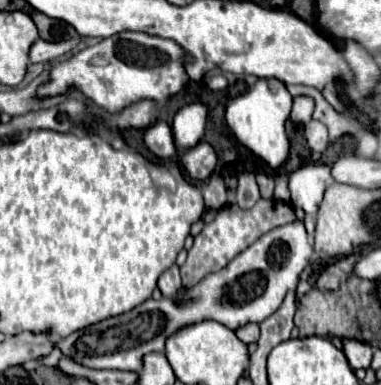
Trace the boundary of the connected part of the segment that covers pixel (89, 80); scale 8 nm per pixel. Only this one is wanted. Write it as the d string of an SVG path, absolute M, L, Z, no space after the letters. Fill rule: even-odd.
M125 31L117 37L103 39L101 43L79 51L77 55L73 55L67 61L55 63L51 69L51 81L41 85L37 93L41 97L47 97L47 95L65 93L69 87L77 87L85 97L95 101L103 111L117 113L117 111L123 111L125 107L129 107L129 103L137 103L137 99L153 99L155 103L165 103L169 97L183 91L189 85L189 75L185 71L185 63L189 63L189 55L185 55L185 51L181 51L181 47L177 47L177 43L173 43L171 39L161 39L161 37L151 37L145 33ZM93 57L107 59L107 65L93 65L91 63Z

